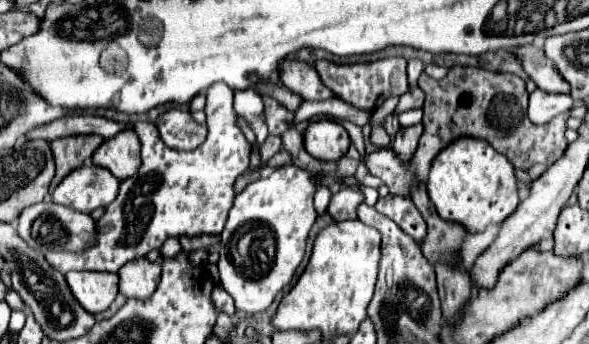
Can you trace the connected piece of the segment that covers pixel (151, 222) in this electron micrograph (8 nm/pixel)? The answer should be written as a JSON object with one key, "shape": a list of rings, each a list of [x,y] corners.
{"shape":[[[212,84],[210,86],[210,100],[206,102],[204,114],[208,118],[208,138],[204,144],[200,144],[192,152],[178,152],[172,148],[166,148],[158,136],[158,128],[152,122],[138,120],[134,124],[134,132],[140,138],[142,144],[142,166],[140,170],[124,178],[120,182],[118,196],[112,204],[106,206],[102,218],[96,222],[96,244],[84,252],[48,252],[46,260],[54,264],[62,274],[70,270],[104,270],[104,272],[118,272],[128,260],[142,258],[150,250],[160,248],[162,242],[170,236],[198,236],[198,234],[220,234],[226,216],[232,208],[232,186],[240,174],[248,170],[250,162],[250,144],[244,138],[242,130],[236,126],[236,112],[232,108],[234,92],[228,84]]]}

